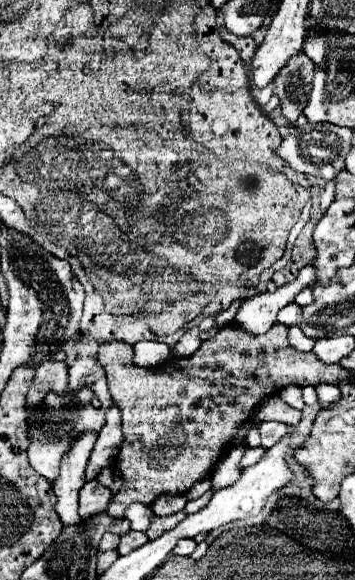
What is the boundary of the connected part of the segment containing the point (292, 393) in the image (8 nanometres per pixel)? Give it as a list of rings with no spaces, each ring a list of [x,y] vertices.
[[[289,385],[289,387],[283,387],[281,389],[281,395],[279,395],[287,405],[295,407],[295,409],[303,409],[305,403],[303,403],[303,397],[301,397],[301,387],[297,385]]]

